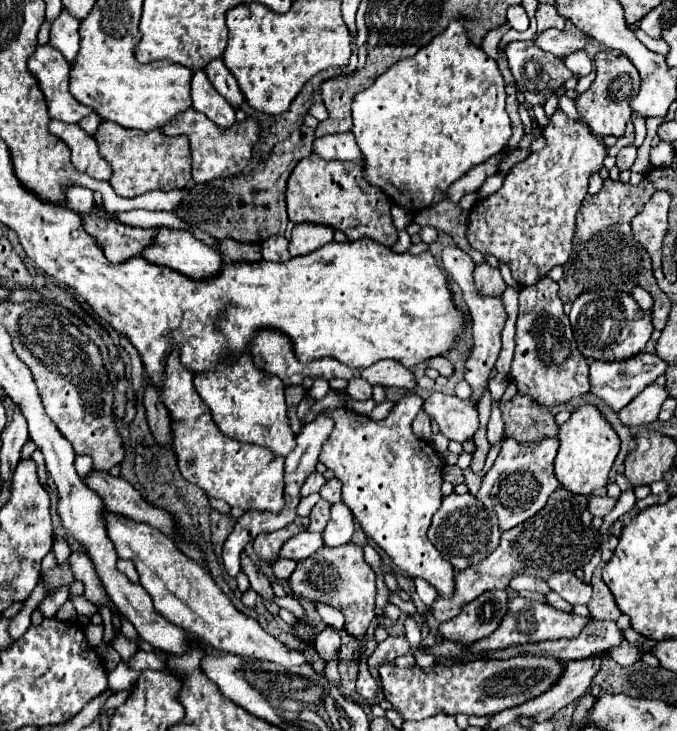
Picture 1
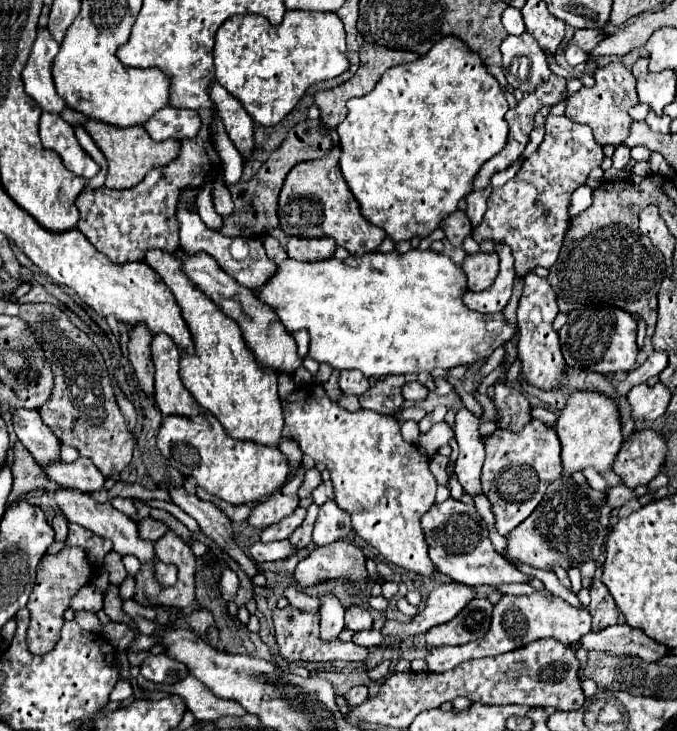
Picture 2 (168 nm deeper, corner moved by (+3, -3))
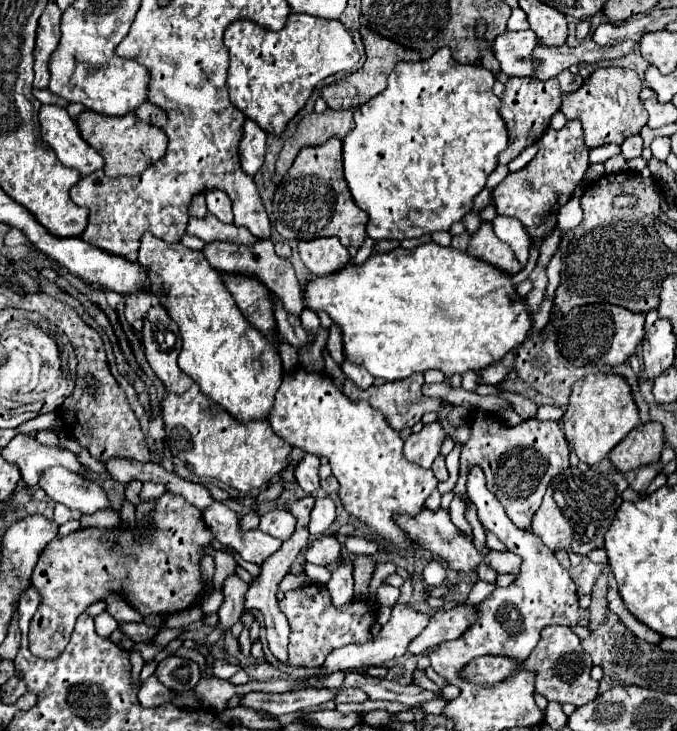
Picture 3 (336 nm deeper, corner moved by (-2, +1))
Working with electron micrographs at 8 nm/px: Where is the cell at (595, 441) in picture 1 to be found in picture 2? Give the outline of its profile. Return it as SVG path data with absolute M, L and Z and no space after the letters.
M582 390L570 392L568 402L556 420L556 434L562 444L562 464L566 476L576 470L584 470L588 466L594 468L596 472L612 468L612 462L624 440L616 402L600 392L582 392Z

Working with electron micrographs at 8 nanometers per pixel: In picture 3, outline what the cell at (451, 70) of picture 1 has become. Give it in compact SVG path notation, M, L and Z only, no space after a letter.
M447 46L439 48L431 58L421 60L421 62L397 62L395 70L389 74L387 80L387 88L373 96L369 102L361 104L359 108L355 108L353 112L353 122L355 128L347 132L347 136L343 138L343 162L345 162L345 180L349 184L349 190L353 194L355 204L367 212L369 216L369 236L375 240L385 240L385 238L397 238L397 240L405 240L405 238L419 238L423 234L433 234L437 230L449 230L453 222L461 220L465 214L469 214L471 206L473 206L473 198L485 188L487 176L495 170L497 166L497 154L503 152L507 148L507 126L503 122L503 118L499 116L499 106L501 106L501 98L493 94L493 84L495 84L495 76L485 70L483 66L467 66L467 64L459 64L455 62L455 58L451 56L451 50Z

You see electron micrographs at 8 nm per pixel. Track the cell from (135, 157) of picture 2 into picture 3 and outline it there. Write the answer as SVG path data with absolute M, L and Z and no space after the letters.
M85 110L77 118L77 126L81 130L81 136L91 144L103 158L105 158L105 174L109 178L119 178L119 176L137 176L141 174L149 164L161 160L167 150L167 136L161 128L147 126L145 122L139 122L135 114L127 116L101 116L97 112Z

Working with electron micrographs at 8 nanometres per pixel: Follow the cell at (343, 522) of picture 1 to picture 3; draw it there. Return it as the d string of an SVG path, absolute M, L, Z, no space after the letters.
M323 496L315 500L315 508L311 512L311 522L309 522L309 532L313 536L321 536L337 518L335 512L335 502L329 496Z

